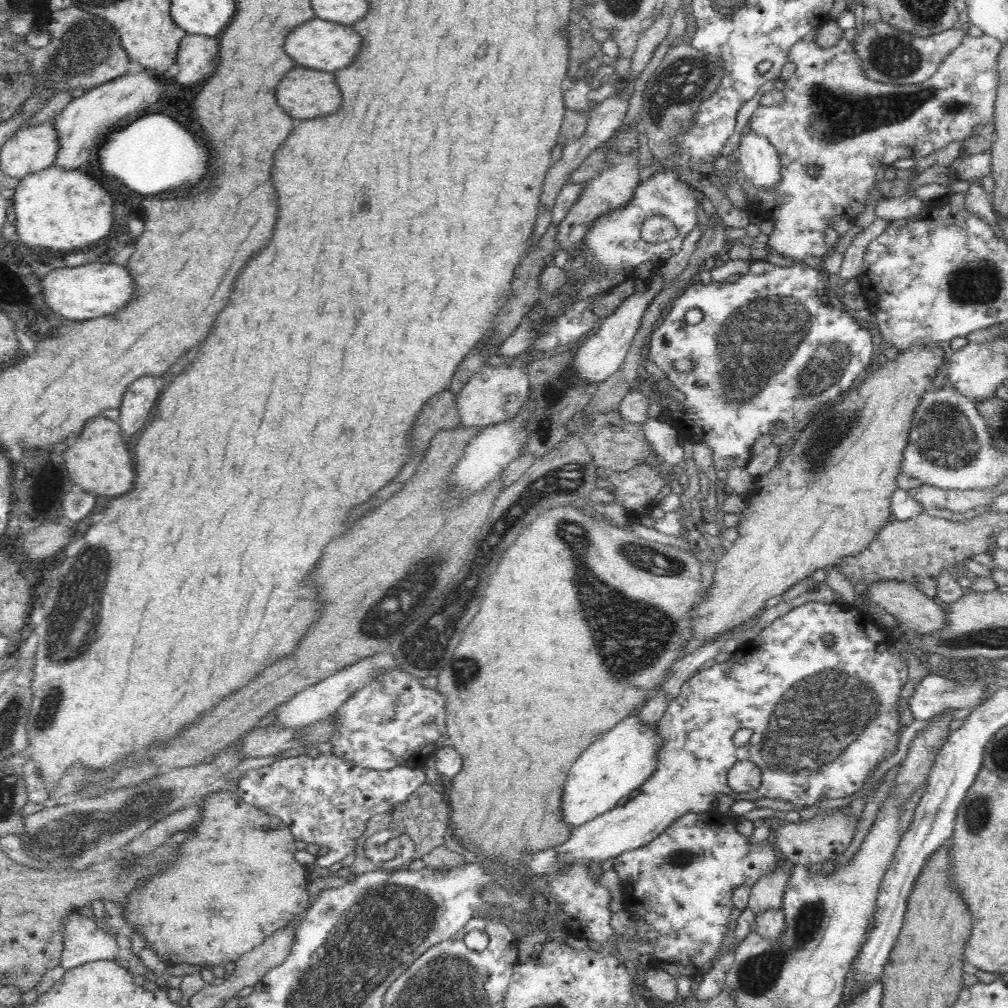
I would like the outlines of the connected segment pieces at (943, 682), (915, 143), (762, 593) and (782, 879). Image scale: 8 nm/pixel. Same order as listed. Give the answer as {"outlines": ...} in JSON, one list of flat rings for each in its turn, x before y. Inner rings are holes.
{"outlines":[[[940,673,925,676,914,689,909,699,910,712,916,720,930,720,935,714,946,709,963,709,980,700,986,702,984,690,988,678,970,682,953,682]],[[814,30,810,32,803,40,800,40,794,47,790,48,787,62,794,62,796,64,796,70,794,75,787,80,785,83,779,86,779,89,784,94,784,100,776,106,762,106,758,105,756,110,753,112,749,122,751,130,758,133,758,135,766,137,769,143,774,146,776,152,779,154,780,166,782,172,780,172,780,182,773,189,765,188,760,189,757,194,757,201,753,205,754,211,763,219,772,219,774,222,773,233,769,236,767,242,768,248,776,253,780,253,782,256,794,259,794,262,802,262,808,256,818,256,820,258,834,252,834,246,826,244,824,238,824,230,830,227,830,224,842,220,842,218,850,218,862,214,868,200,874,200,879,197,885,197,892,188,892,183,881,178,881,173,887,167,892,165,896,160,901,158,913,158,918,159,922,156,928,156,940,148,948,146,950,142,970,138,972,134,972,128,981,128,988,122,992,122,995,114,995,102,997,99,997,88,998,88,998,71,997,71,997,58,998,53,1002,50,1003,44,994,36,970,36,966,34,964,40,954,49,942,62,939,64,938,70,930,76,928,80,921,82,920,84,884,84,878,81,868,78,862,70,858,55,855,54,853,45,846,39,840,40,836,46,828,48,818,47,816,43,816,32],[814,164,820,169,820,172,816,176,810,177,806,166]],[[912,344,912,348,908,348,906,352,899,352,898,358,895,361,880,360,870,366,868,371,861,376,861,379,856,383,856,386,848,392,842,402,832,404,828,410,824,410,816,420,812,420,808,424,808,428,796,436,796,444,792,446,790,451,778,459,776,466,768,471,766,474,756,478,754,488,750,490,746,498,746,508,742,511,742,520,740,520,739,535,737,539,726,546,724,554,721,558,714,558,715,572,712,578,712,585,706,592,706,596,702,597,698,603,693,606,691,610,691,631,693,637,686,648,687,652,692,652,700,644,710,642,718,636,722,636,724,632,728,632,730,628,740,626,742,622,746,622,748,618,752,618,757,610,764,608,766,600,770,600,773,596,784,594,786,590,794,586,794,584,806,579,812,572,820,570,828,566,828,564,836,565,838,560,842,558,853,557,866,548,872,539,878,534,878,531,888,522,888,518,892,511,890,511,890,497,892,493,898,489,896,485,896,477,901,472,901,462,903,459,903,452,906,450,906,444,910,442,911,420,914,417,914,412,922,400,922,396,926,394,928,389,932,388,932,382,938,373,942,370,944,359,944,349,939,344,928,344,928,346,919,346,919,344]],[[776,868,772,871,772,874,760,876,752,884,749,907,755,913,755,916,762,914,764,910,784,910,782,903,788,880,786,872]]]}

